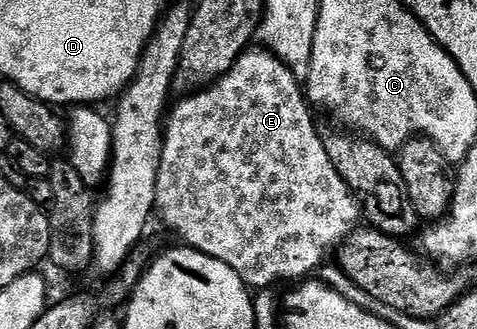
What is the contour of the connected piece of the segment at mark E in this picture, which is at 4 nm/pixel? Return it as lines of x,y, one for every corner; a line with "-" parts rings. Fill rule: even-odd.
255,48
247,49
246,53
241,54
241,56
236,60
236,64
232,64
232,68
228,71
228,73
223,74
217,82
211,82
209,86
197,92
187,93
185,97
183,97
186,99
184,99
183,102
176,103
175,106
173,103
172,109
169,111
168,117
164,122
162,159
158,165
158,175
156,176
156,196
154,197
154,209
156,211
157,217
162,217
163,220
166,221
167,224
170,225
171,228
174,229
175,232
178,233
184,241
186,241
183,243
185,243
189,249
199,250
208,256
212,256
216,260
220,260
224,264
228,264
228,268
232,268
232,272
236,272
238,275
240,275
242,281
246,283
247,287
255,288
254,286
262,286
258,288
270,288
270,285
272,285
273,282
282,282
285,280
285,278
298,278
294,280
302,280
307,276
313,275
310,273
312,273
313,270
316,269
317,266
325,260
326,253
328,253
330,249
331,253
331,251
333,251
335,247
337,247
343,241
343,239
345,239
347,235
350,234
351,230
355,229
355,227
359,225
360,207
358,205
357,198
354,197
354,194
348,188
348,184
344,184
344,180
336,172
336,168
332,164
332,160
328,160
328,152
322,143
323,135
321,133
318,134
317,128
314,127
314,118
312,115
310,115
310,113
312,113
311,107
308,105
308,99
304,93
303,87
300,85
299,79
297,82
297,80
294,79
293,72
290,71
293,69
291,69
287,63
283,62
281,58
277,58
277,56
271,54
269,50
265,48
257,48
258,50
254,49

